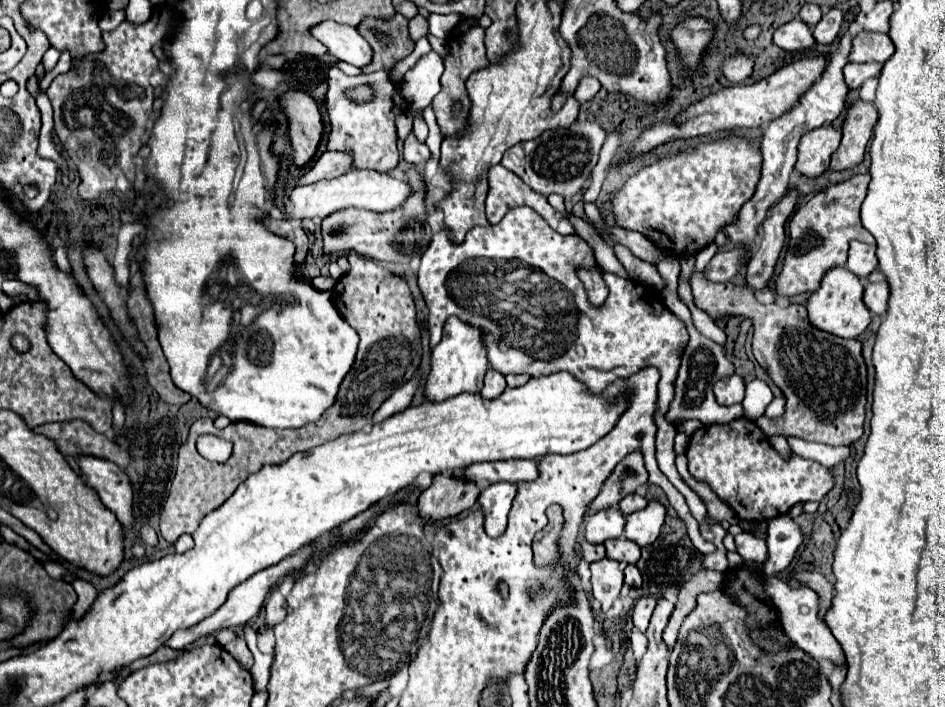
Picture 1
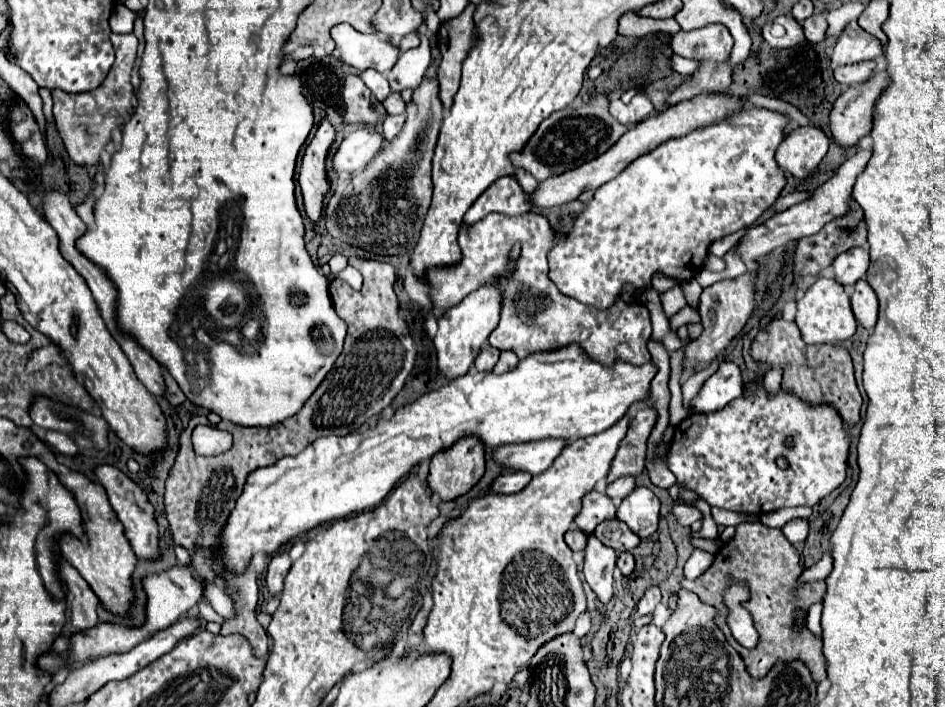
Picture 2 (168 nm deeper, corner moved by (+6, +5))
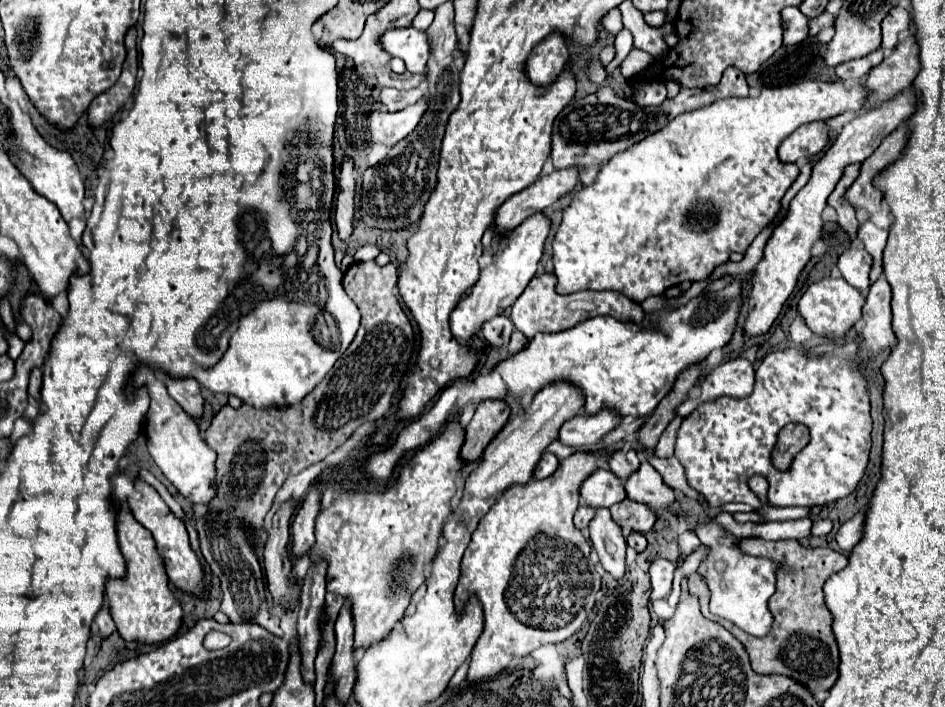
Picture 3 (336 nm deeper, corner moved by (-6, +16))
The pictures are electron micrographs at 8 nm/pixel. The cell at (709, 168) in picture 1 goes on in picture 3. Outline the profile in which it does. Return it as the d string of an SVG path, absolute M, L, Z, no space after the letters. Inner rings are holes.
M807 80L807 82L791 84L791 86L783 86L783 88L763 88L755 98L717 100L711 106L679 114L661 132L655 132L655 134L643 138L639 144L615 154L607 164L603 164L597 180L591 186L583 186L581 190L575 192L571 204L563 212L561 226L557 228L555 238L553 238L553 274L557 276L557 292L559 294L573 294L579 290L615 290L615 292L621 292L627 298L637 300L641 304L645 298L659 296L671 286L679 286L683 282L697 282L697 280L707 278L717 266L725 264L729 260L729 254L733 254L733 252L745 254L745 250L755 240L755 236L777 216L777 212L781 210L781 200L783 200L785 192L791 188L791 184L799 176L797 164L783 164L777 158L777 148L779 148L781 140L803 124L817 122L817 120L829 120L829 118L841 116L841 114L851 112L851 110L853 112L863 110L867 106L869 94L871 94L871 90L863 82L857 82L851 88L845 88L839 80L837 82Z

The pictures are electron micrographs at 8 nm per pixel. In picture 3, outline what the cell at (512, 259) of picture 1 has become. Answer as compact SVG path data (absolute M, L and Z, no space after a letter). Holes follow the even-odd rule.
M553 274L535 276L531 280L531 286L527 286L525 292L517 298L513 324L527 338L533 338L537 332L563 332L563 330L569 330L575 324L579 324L583 320L589 320L589 318L595 318L595 316L613 316L621 322L641 322L643 316L645 316L643 308L637 302L629 300L627 296L623 296L619 292L613 292L613 290L605 290L605 292L585 290L585 292L561 296L561 294L555 292L555 282L557 282L557 278Z

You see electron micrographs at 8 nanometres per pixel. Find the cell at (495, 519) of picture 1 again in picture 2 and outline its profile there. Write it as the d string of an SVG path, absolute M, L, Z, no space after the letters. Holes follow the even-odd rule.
M501 473L489 485L487 493L517 493L529 483L531 475L527 473Z

